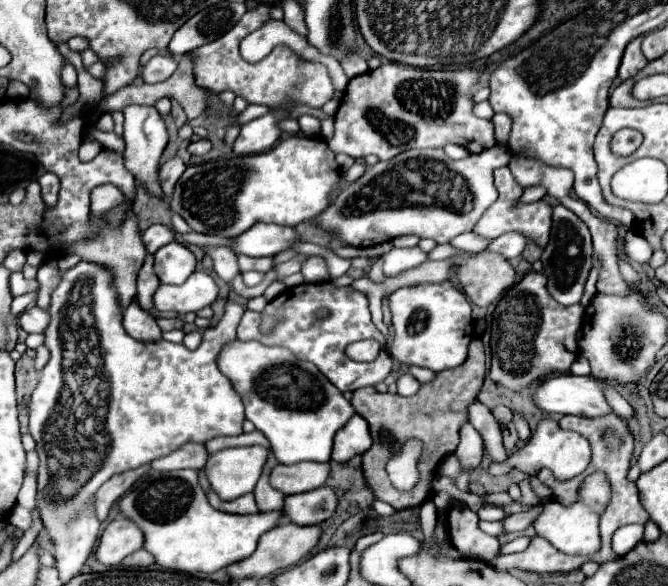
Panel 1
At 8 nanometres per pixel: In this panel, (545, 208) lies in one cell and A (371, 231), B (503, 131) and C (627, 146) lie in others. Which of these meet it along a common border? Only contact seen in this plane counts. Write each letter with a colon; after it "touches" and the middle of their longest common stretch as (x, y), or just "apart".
A: touches (497, 195)
B: apart
C: apart

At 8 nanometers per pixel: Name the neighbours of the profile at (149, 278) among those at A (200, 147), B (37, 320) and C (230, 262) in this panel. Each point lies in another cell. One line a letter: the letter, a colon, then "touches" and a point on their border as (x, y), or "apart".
A: apart
B: apart
C: apart

